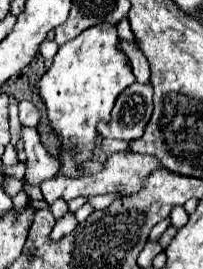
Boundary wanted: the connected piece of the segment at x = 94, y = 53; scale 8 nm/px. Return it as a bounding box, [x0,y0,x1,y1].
[41,24,135,176]

